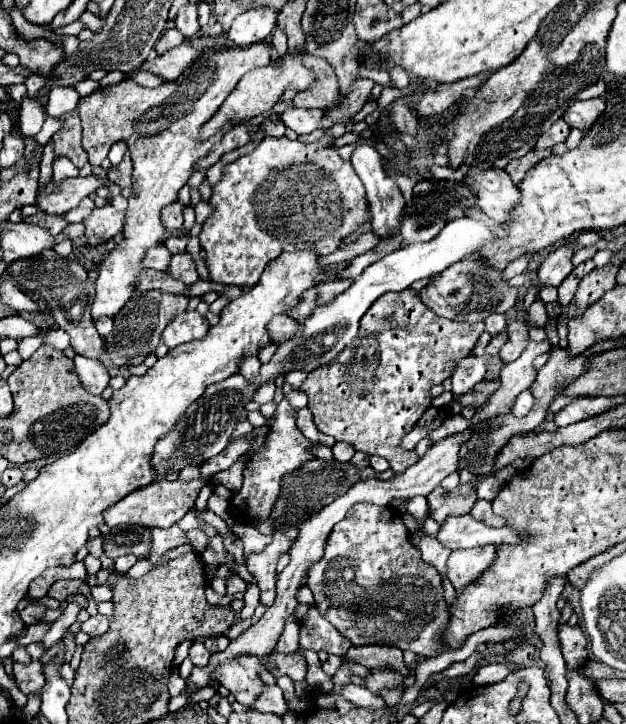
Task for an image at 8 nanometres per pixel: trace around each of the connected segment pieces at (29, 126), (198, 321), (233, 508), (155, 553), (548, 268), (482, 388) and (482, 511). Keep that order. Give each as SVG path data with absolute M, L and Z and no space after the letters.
M29 96L23 98L23 102L21 102L19 108L21 108L21 110L19 110L19 128L21 128L21 132L23 132L26 144L24 154L30 156L36 153L42 156L43 146L37 144L37 142L33 140L33 136L41 130L43 122L45 122L45 118L47 118L45 108L41 108L41 104L39 104L37 98L29 98Z
M183 312L179 314L163 332L163 340L167 348L175 348L179 344L191 342L195 338L203 338L209 330L207 320L195 312Z
M283 400L277 410L275 410L275 418L271 424L271 432L267 434L265 446L259 448L259 452L247 462L245 470L243 470L243 486L239 492L233 492L231 498L231 506L227 510L227 532L231 532L231 524L251 524L253 528L257 528L261 534L271 534L275 524L271 520L271 512L273 512L273 504L279 496L279 484L281 478L297 468L301 468L301 464L317 458L313 454L313 446L315 442L307 440L301 430L295 424L297 420L297 410L289 406L287 400Z
M173 524L167 530L161 528L151 528L151 552L149 552L149 562L157 564L165 552L169 552L171 548L177 548L181 544L189 544L189 538L185 536L185 532L181 532L181 528L177 524Z
M565 244L561 248L557 248L555 252L551 252L541 268L539 268L539 278L541 278L541 286L543 284L549 284L549 286L559 286L567 276L569 272L573 270L573 264L571 264L571 258L573 258L573 246L571 244Z
M483 380L483 382L479 382L475 388L473 388L473 392L469 392L469 394L465 394L465 396L459 396L457 400L463 404L463 406L479 406L479 404L483 404L483 402L487 402L489 400L489 396L495 392L499 388L499 382L495 380L495 382L487 382L487 380Z
M477 500L469 514L471 514L473 518L477 518L479 522L485 522L487 526L505 526L505 520L503 520L501 516L493 514L491 502L487 502L487 500Z

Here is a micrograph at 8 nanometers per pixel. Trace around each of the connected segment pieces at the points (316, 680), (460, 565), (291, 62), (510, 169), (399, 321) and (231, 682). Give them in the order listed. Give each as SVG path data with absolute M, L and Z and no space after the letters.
M301 647L297 652L302 654L307 662L306 682L312 687L320 688L325 693L329 692L333 688L333 681L332 678L327 677L322 670L322 663L320 662L317 653Z
M477 546L469 550L455 550L447 560L447 578L453 582L455 590L463 590L465 584L475 582L495 558L495 546Z
M299 52L297 56L287 56L285 62L281 64L281 68L273 64L269 66L263 66L263 68L257 68L257 70L251 70L249 74L245 74L241 78L241 82L237 84L237 88L229 94L229 98L221 104L221 110L217 110L217 114L213 118L209 118L209 122L205 122L205 126L201 128L201 140L209 140L213 134L219 134L225 126L239 126L239 124L245 124L249 122L251 118L263 114L263 112L269 112L281 98L281 94L287 90L287 88L295 88L295 90L307 90L309 86L313 86L315 82L315 74L311 74L301 58L303 58L305 52Z
M531 150L531 152L525 154L523 158L509 162L509 164L505 166L505 172L511 174L513 182L521 182L523 176L525 176L533 166L537 166L541 160L545 160L545 158L551 156L551 154L553 154L553 150Z
M407 288L403 292L389 292L377 298L373 306L361 318L357 338L327 366L321 366L307 374L301 390L309 396L309 410L313 412L315 426L319 432L333 436L337 442L349 442L355 450L369 456L381 456L389 462L395 474L405 472L413 466L419 456L415 452L401 448L401 438L415 426L421 414L431 406L431 386L441 384L449 374L453 374L453 358L469 354L485 330L483 322L463 324L433 314L423 302L417 290Z
M243 654L225 664L219 664L213 672L213 680L225 686L239 704L251 706L263 690L263 680L259 678L261 660L257 656Z

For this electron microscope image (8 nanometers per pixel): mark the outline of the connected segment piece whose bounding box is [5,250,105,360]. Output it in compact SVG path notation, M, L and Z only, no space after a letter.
M43 250L37 258L15 262L13 270L11 266L7 266L5 276L11 276L11 274L19 288L37 292L45 298L55 324L71 336L71 346L77 354L93 358L93 360L103 360L105 356L103 338L95 330L93 318L91 318L95 282L89 278L89 272L75 258L61 258L55 254L55 250Z

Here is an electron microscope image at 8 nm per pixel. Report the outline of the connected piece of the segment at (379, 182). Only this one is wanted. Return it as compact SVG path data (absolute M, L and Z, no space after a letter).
M361 144L355 148L353 156L351 156L353 168L357 172L357 176L361 178L365 192L367 192L367 202L369 202L369 210L371 210L371 224L373 224L373 232L379 234L381 238L387 238L393 230L399 228L401 224L401 208L405 204L399 186L395 184L395 180L391 180L385 170L383 170L383 158L379 156L379 152L369 146L369 144Z

